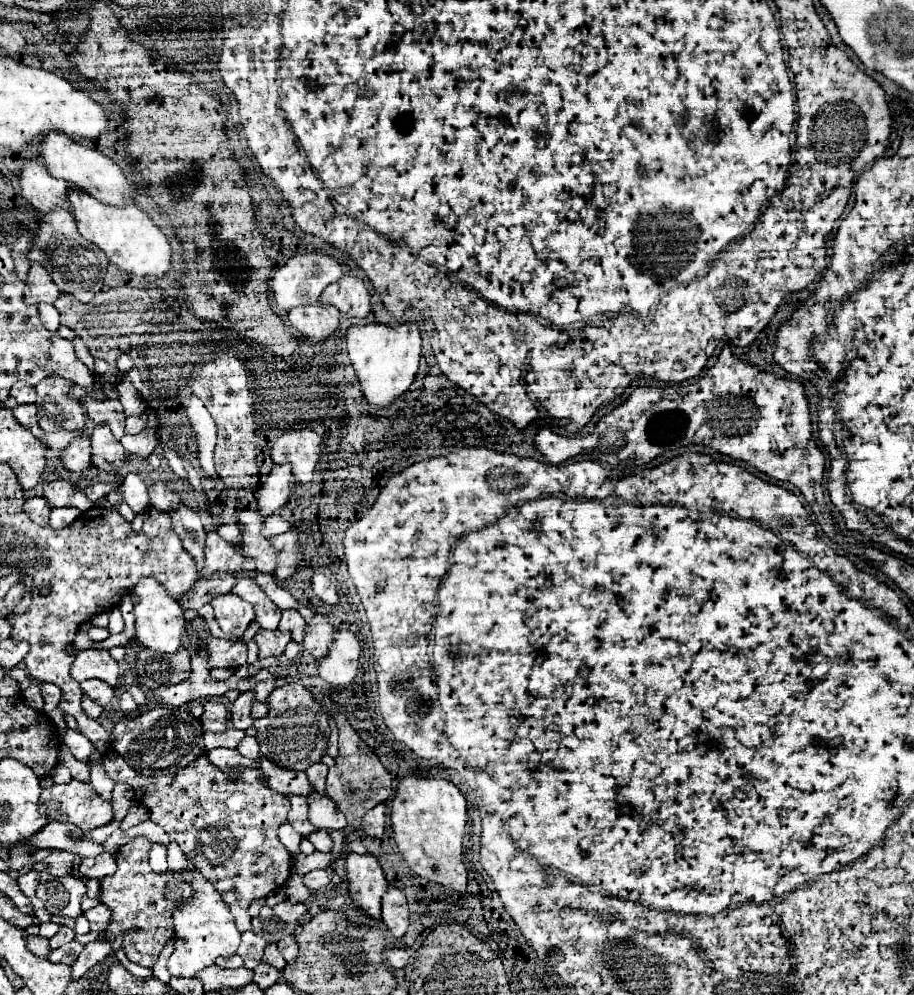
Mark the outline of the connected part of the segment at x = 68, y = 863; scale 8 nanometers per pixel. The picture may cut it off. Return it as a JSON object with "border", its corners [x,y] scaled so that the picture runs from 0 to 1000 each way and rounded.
{"border":[[[59,854],[57,860],[48,864],[48,868],[53,870],[53,874],[55,874],[59,880],[68,880],[68,878],[74,878],[74,876],[79,874],[81,860],[74,858],[74,856],[68,856],[68,854]]]}

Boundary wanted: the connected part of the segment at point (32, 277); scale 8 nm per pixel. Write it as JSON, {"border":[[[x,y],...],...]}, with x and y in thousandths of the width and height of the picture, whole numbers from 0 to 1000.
{"border":[[[35,263],[31,279],[28,279],[28,291],[26,291],[28,304],[33,304],[33,306],[61,304],[63,297],[66,297],[66,291],[59,285],[59,281],[55,279],[55,275],[50,273],[50,269],[42,263]]]}

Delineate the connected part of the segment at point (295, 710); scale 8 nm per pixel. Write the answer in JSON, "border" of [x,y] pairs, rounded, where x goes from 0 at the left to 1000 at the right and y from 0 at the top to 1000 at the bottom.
{"border":[[[313,687],[302,691],[293,699],[293,710],[295,710],[295,716],[289,722],[278,726],[282,734],[280,742],[282,742],[287,760],[317,774],[337,774],[341,768],[350,766],[350,762],[357,758],[357,752],[359,752],[361,722],[352,714],[350,706],[341,699],[341,695],[335,693],[330,687]]]}

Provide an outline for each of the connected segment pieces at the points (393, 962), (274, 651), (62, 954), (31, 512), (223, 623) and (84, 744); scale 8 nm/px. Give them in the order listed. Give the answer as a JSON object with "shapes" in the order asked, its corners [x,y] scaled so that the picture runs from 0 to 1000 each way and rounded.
{"shapes":[[[[429,953],[425,957],[425,969],[429,973],[433,973],[433,975],[442,973],[446,969],[446,955],[442,955],[442,953]]],[[[282,633],[278,639],[278,645],[282,647],[284,653],[284,661],[291,659],[306,659],[313,651],[313,647],[317,645],[317,635],[306,635],[306,633]]],[[[79,945],[79,947],[74,947],[74,949],[70,949],[70,951],[61,953],[61,955],[57,955],[57,957],[55,957],[55,965],[57,965],[57,967],[81,969],[83,963],[85,963],[85,959],[88,959],[90,955],[92,955],[92,951],[85,949],[83,945]]],[[[39,498],[39,501],[31,501],[31,503],[26,505],[26,515],[28,515],[42,529],[53,529],[53,521],[55,521],[57,511],[55,511],[55,507],[50,505],[50,501]]],[[[256,597],[236,599],[230,607],[234,609],[236,625],[241,627],[243,635],[247,635],[247,637],[265,639],[267,633],[278,623],[278,611]]],[[[74,734],[68,742],[68,746],[79,754],[79,758],[83,760],[83,764],[98,764],[98,758],[103,756],[103,748],[88,736]]]]}

